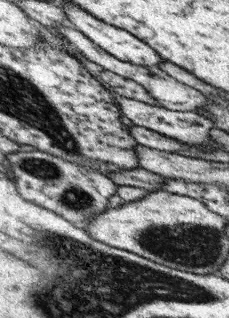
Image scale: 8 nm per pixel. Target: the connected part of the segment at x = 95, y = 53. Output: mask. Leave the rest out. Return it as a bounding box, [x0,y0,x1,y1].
[54,25,208,112]

